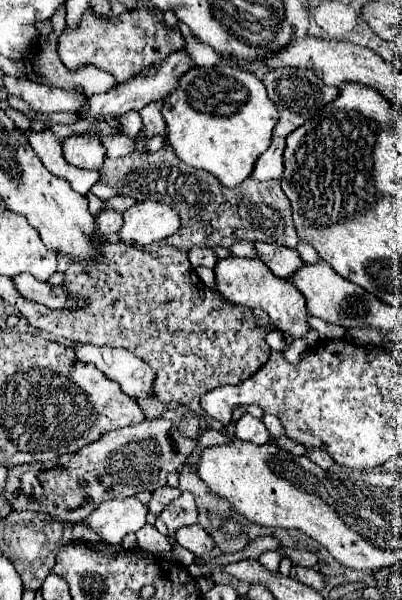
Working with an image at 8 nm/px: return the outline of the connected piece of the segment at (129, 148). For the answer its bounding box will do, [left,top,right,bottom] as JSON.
[88,128,136,160]

